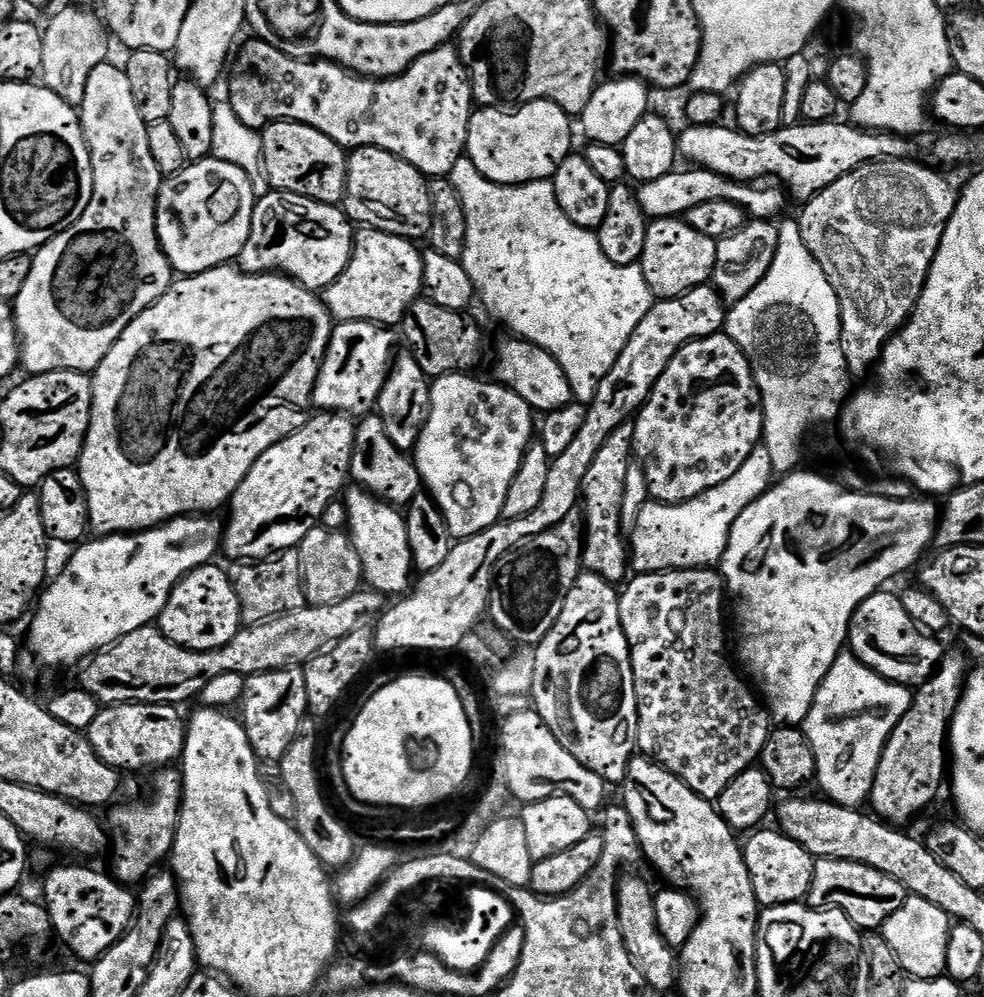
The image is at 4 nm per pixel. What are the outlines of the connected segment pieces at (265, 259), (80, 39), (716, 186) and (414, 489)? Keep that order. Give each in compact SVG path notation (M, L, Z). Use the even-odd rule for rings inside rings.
M269 190L256 201L250 238L246 238L246 246L242 246L238 267L254 274L275 272L290 276L304 288L320 294L340 277L342 270L346 270L353 243L354 224L343 207Z
M64 8L52 16L42 31L42 70L39 79L45 88L58 94L66 103L78 106L86 98L86 81L109 59L110 33L99 15L84 8Z
M688 166L685 169L685 172L673 170L670 174L662 174L662 178L654 178L654 182L639 185L636 197L644 213L648 215L649 221L680 218L690 210L694 210L694 206L699 206L701 202L718 200L732 201L742 206L749 217L758 220L771 221L784 208L786 192L783 187L757 186L755 183L741 184L738 180L727 180L722 174L714 174L705 168L695 166Z
M379 414L365 415L357 423L350 476L357 485L393 506L407 506L422 491L415 459L394 444L394 438L390 438L387 424Z

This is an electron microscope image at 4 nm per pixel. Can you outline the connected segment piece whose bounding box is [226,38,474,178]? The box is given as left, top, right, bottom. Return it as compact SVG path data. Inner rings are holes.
M263 38L246 40L235 53L230 75L227 77L226 96L227 103L232 105L242 122L253 126L273 124L279 120L317 126L352 124L352 140L356 148L386 148L390 154L407 158L416 165L419 172L429 178L447 177L454 170L454 162L465 155L468 127L474 111L472 80L459 51L451 43L423 54L408 69L392 79L372 79L348 71L329 60L299 60L290 57L282 50L270 46Z

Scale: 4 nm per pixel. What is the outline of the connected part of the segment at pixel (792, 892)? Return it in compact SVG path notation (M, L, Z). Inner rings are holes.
M753 831L747 837L749 840L745 839L742 844L746 864L754 882L756 897L764 906L794 904L803 901L812 891L816 860L797 840L785 836L783 831L764 831Z

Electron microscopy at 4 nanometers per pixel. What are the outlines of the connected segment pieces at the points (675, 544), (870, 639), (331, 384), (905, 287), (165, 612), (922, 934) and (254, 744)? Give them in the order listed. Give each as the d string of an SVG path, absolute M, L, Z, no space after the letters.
M761 446L746 458L738 474L722 482L722 486L706 490L698 498L684 504L644 504L638 522L630 529L631 567L642 573L719 565L730 542L730 530L734 522L738 522L738 514L772 487L776 475L774 462L770 462L770 450Z
M881 590L875 592L862 606L856 608L848 627L848 644L853 655L868 668L897 684L916 686L928 679L940 666L946 651L933 633L923 629L900 601L897 593Z
M340 322L333 327L330 346L324 355L316 385L312 391L312 404L322 412L355 413L355 408L360 414L368 414L375 409L376 399L382 394L382 386L388 377L388 369L392 367L396 336L391 327L383 324L366 322Z
M915 159L875 160L838 178L834 186L826 186L826 190L803 205L799 243L810 250L838 294L842 354L853 377L873 371L888 345L888 339L904 327L926 286L944 227L954 214L958 199L951 183L940 176L943 175L937 169Z
M213 562L194 569L174 586L166 606L162 610L158 627L175 644L190 650L205 652L218 646L226 646L234 634L242 627L240 619L240 599L236 587L223 567Z
M909 895L907 902L883 924L882 935L894 954L898 954L898 962L909 977L932 980L947 973L947 950L953 927L953 917L946 910L926 898Z
M279 668L247 677L242 697L242 723L250 746L261 761L279 762L300 734L300 725L309 715L304 668Z

